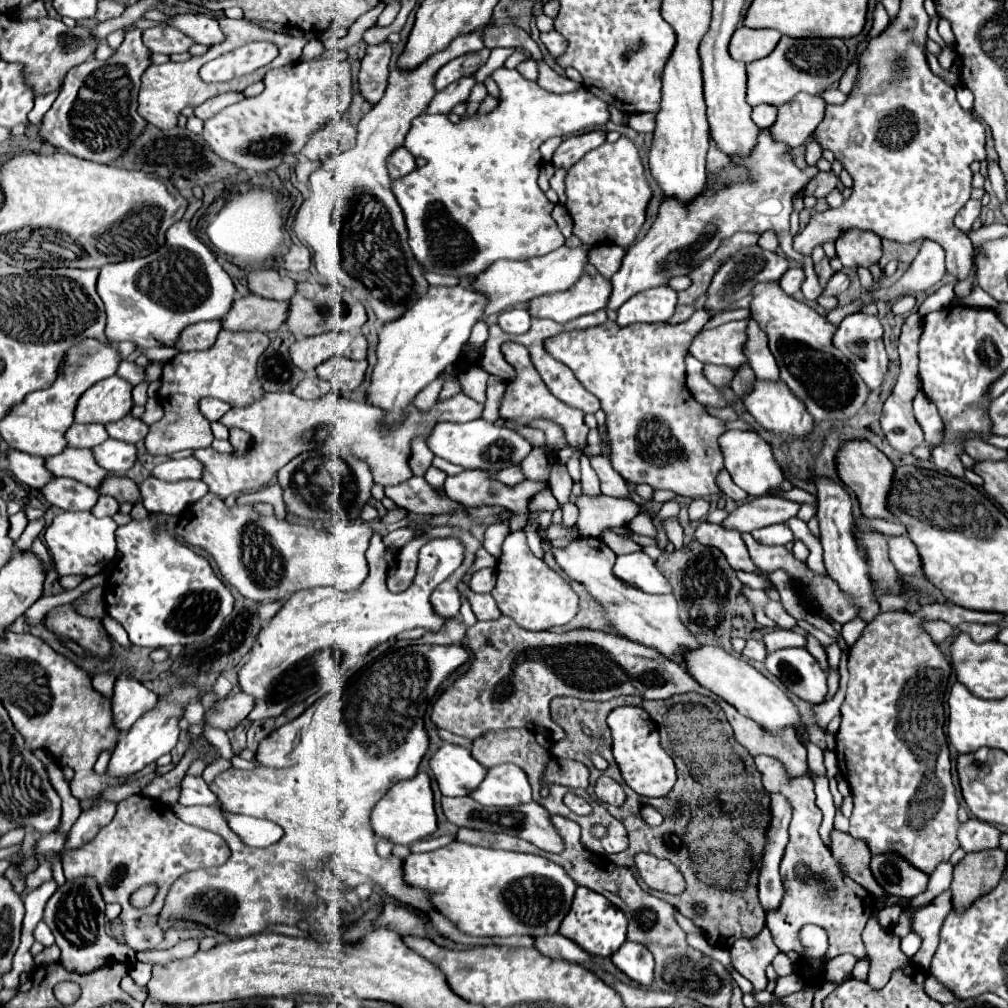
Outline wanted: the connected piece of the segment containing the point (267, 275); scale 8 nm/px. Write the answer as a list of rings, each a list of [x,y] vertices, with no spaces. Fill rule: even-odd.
[[[251,270],[247,274],[247,288],[251,294],[269,300],[289,300],[295,294],[295,280],[281,278],[277,270]]]

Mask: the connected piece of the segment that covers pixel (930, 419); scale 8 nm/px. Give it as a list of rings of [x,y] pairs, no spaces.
[[[919,392],[913,402],[913,408],[915,418],[921,422],[921,428],[925,432],[925,446],[935,448],[943,440],[943,422],[939,418],[935,404],[923,392]]]

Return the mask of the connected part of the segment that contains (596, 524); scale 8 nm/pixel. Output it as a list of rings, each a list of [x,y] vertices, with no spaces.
[[[581,494],[577,498],[579,508],[579,530],[581,536],[599,536],[601,530],[611,526],[625,526],[639,514],[639,504],[627,498],[613,496],[587,496]]]

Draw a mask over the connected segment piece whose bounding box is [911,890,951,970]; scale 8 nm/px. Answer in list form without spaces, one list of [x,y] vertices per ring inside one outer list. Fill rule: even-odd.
[[[949,890],[939,894],[933,902],[917,908],[911,912],[911,930],[921,936],[921,948],[913,956],[913,964],[919,966],[921,970],[927,970],[931,964],[931,958],[937,950],[939,936],[941,936],[941,926],[951,910],[951,894]]]

